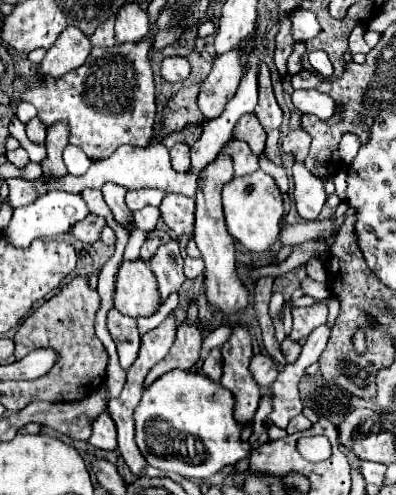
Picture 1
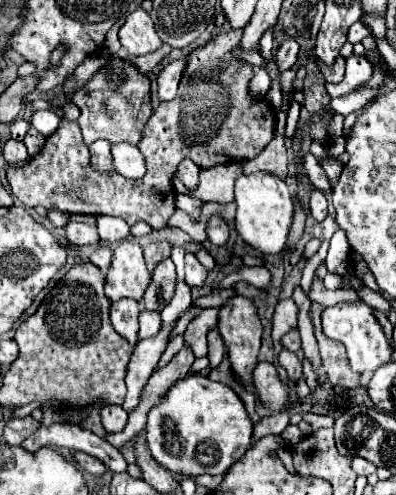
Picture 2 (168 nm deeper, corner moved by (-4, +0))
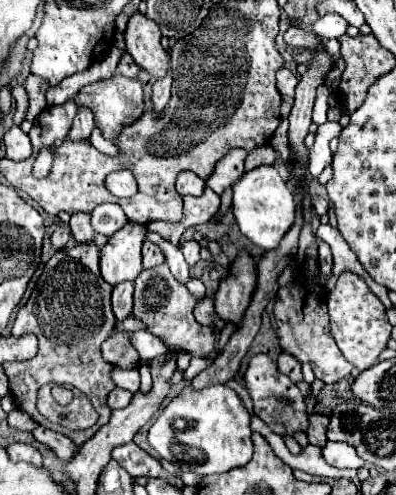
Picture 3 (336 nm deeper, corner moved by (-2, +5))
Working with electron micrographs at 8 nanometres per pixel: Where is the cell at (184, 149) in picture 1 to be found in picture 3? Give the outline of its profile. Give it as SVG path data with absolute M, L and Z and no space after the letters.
M181 171L177 175L177 191L181 195L201 195L203 189L205 189L205 181L199 179L195 173Z

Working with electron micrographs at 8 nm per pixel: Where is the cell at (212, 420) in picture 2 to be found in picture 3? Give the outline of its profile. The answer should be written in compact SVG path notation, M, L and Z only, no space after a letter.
M189 385L175 397L171 403L159 413L155 423L151 425L147 433L149 445L167 461L183 465L183 471L193 471L201 477L205 475L215 475L215 473L225 473L233 467L245 465L251 459L253 445L251 445L251 415L243 407L241 399L237 393L227 387L227 385L211 385L205 387L203 391L195 391Z

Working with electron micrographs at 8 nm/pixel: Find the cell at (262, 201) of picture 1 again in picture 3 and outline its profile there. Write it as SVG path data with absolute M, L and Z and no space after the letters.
M261 165L243 173L233 185L233 215L241 233L263 251L275 249L295 219L295 201L291 189L275 167Z

